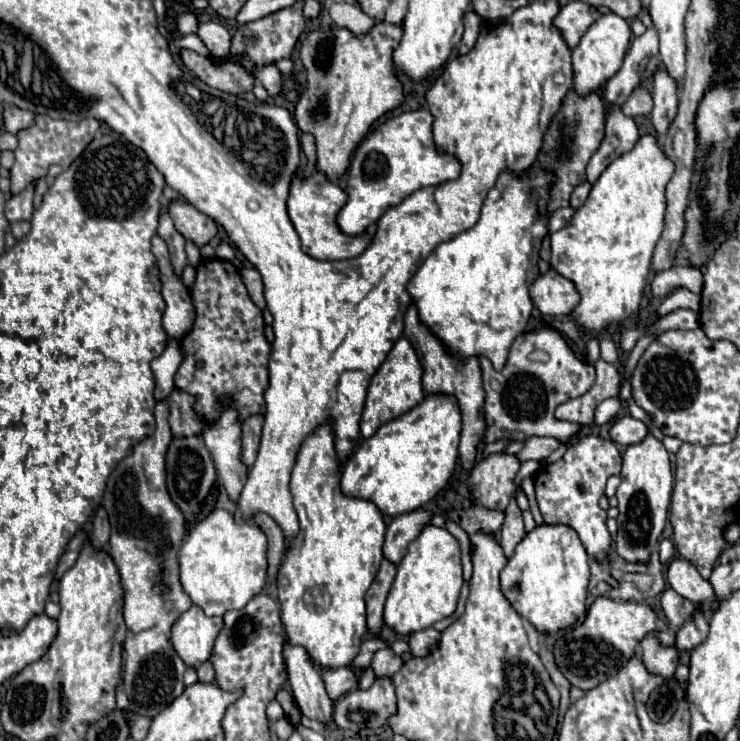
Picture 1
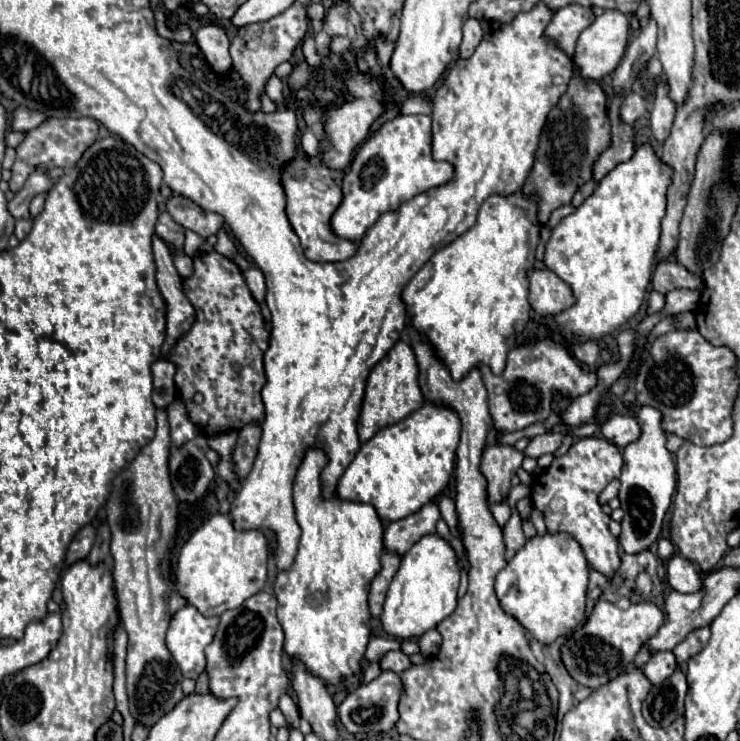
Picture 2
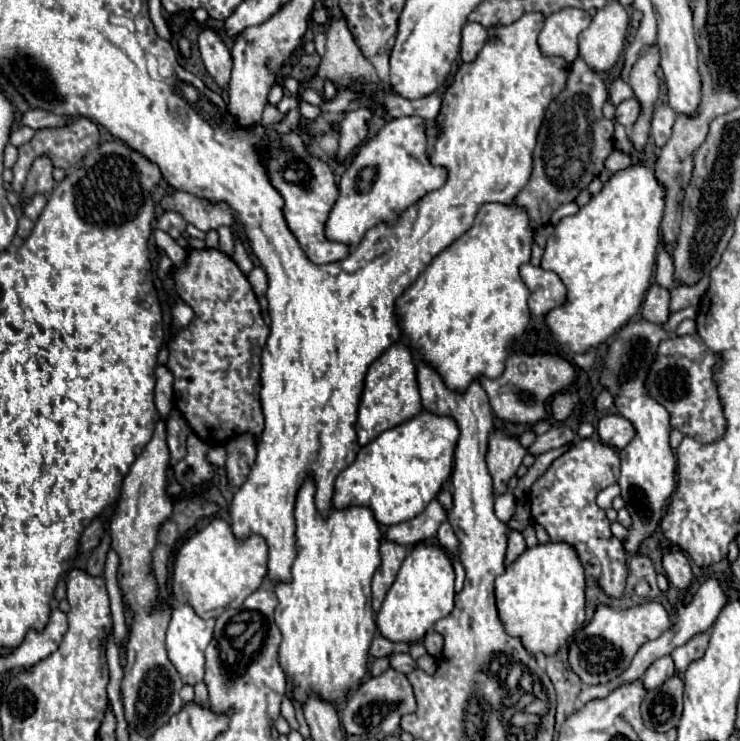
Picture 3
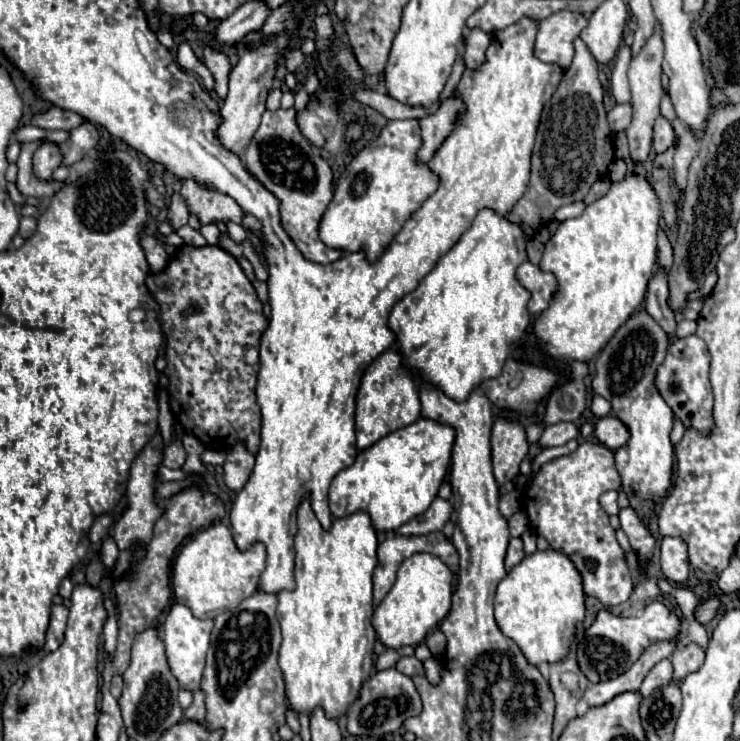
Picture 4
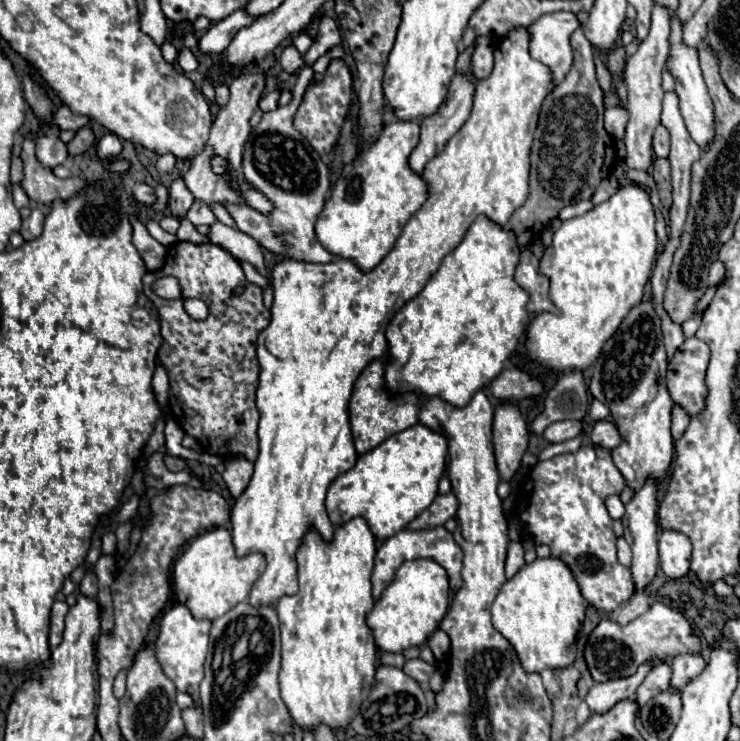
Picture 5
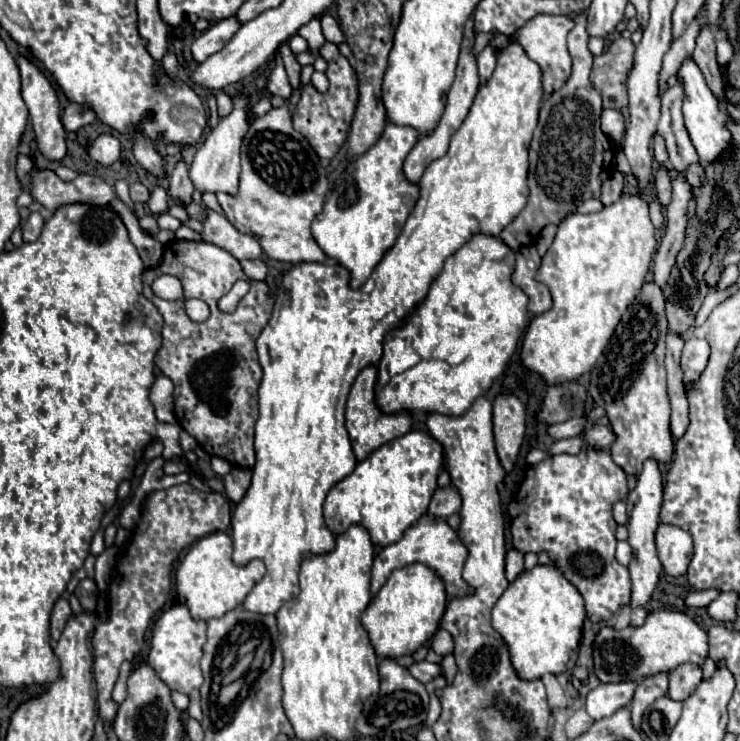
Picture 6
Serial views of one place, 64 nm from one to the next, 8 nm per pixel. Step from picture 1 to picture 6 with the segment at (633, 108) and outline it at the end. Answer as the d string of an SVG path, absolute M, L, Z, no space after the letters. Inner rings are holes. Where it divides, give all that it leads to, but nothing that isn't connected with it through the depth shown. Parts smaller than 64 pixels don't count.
M604 110L600 116L600 128L602 132L616 144L624 138L624 116L618 110Z

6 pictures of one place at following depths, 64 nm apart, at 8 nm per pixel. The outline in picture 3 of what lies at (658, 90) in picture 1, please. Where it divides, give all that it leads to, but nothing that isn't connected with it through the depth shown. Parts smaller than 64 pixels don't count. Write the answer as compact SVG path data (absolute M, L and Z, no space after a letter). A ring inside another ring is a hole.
M660 104L656 108L654 120L652 120L652 138L654 138L654 144L658 148L662 148L670 140L674 120L676 120L676 114L668 104Z

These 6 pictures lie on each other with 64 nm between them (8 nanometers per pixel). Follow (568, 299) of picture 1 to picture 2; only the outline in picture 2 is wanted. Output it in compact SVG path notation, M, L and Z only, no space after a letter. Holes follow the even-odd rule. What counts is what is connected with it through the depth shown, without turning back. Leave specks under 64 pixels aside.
M528 270L530 282L530 306L540 316L554 316L570 308L576 300L566 282L562 282L552 270Z

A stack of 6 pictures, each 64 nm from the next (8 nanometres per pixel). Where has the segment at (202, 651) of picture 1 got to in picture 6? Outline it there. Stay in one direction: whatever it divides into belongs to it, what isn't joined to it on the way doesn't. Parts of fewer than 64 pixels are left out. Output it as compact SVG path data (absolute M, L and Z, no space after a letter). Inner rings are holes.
M176 604L164 610L154 626L152 626L152 640L150 640L150 652L148 652L148 664L154 668L156 676L168 684L170 690L178 690L190 698L190 714L194 720L202 720L200 710L200 696L198 690L202 686L202 670L200 670L200 658L202 658L202 646L206 640L206 622L194 620L186 606Z

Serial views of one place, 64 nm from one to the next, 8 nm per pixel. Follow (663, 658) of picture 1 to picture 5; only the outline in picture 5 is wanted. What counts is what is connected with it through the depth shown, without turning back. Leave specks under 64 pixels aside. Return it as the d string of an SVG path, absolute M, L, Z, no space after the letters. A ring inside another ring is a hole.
M656 664L648 672L646 680L640 684L640 688L636 692L636 704L638 704L638 708L642 708L658 692L670 688L670 674L672 674L672 670L670 670L668 664Z

